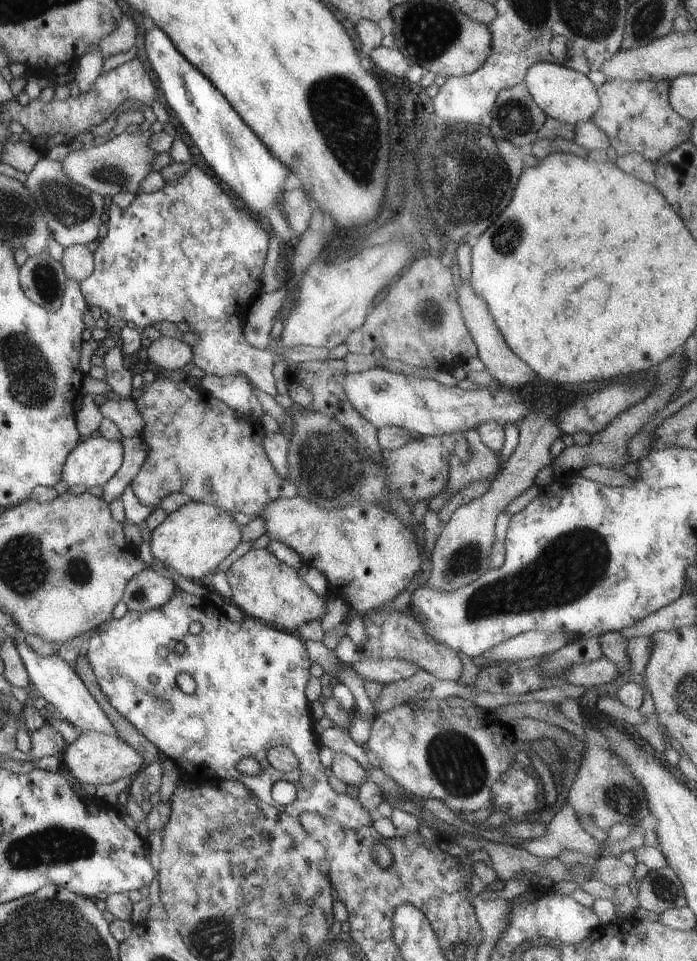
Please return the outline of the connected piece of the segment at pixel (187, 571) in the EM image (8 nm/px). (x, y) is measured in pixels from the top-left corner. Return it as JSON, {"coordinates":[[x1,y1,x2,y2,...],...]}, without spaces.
{"coordinates":[[190,500,187,504,167,514,165,520,153,528,149,536,147,547,153,558,177,574,201,583,209,577,221,560,239,544,241,526,231,518,229,511]]}

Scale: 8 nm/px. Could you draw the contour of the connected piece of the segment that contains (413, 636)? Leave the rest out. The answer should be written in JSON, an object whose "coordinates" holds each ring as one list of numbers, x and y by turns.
{"coordinates":[[391,603,383,604,381,608,369,610,363,616,363,646,361,646,362,657,369,660,402,660,416,664,419,669,426,670,429,674,439,680,457,681,461,680,463,666,461,660,447,646,435,642,423,632,423,626,418,620,409,616,407,610,395,610]]}

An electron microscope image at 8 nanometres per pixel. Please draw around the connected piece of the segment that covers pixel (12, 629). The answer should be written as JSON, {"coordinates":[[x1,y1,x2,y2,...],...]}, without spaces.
{"coordinates":[[9,619,7,632,14,638,15,648,19,652,19,656,23,661,23,666,30,677,31,684,34,690,39,692,41,698,55,708,55,713,59,718,65,722,76,726,80,732,93,731,109,736,119,738,113,725,107,720,104,712,99,708,93,697,89,695,87,688,83,682,77,677,77,673,71,668,72,665,63,662,59,656,52,654,51,656,39,656,35,650,31,650,23,639,23,634,14,626,13,622]]}

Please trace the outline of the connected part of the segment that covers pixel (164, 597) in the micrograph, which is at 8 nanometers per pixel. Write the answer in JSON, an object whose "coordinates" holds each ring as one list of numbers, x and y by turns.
{"coordinates":[[145,568,127,580,120,600,128,611,147,612,163,606,175,594,175,588,171,578]]}

